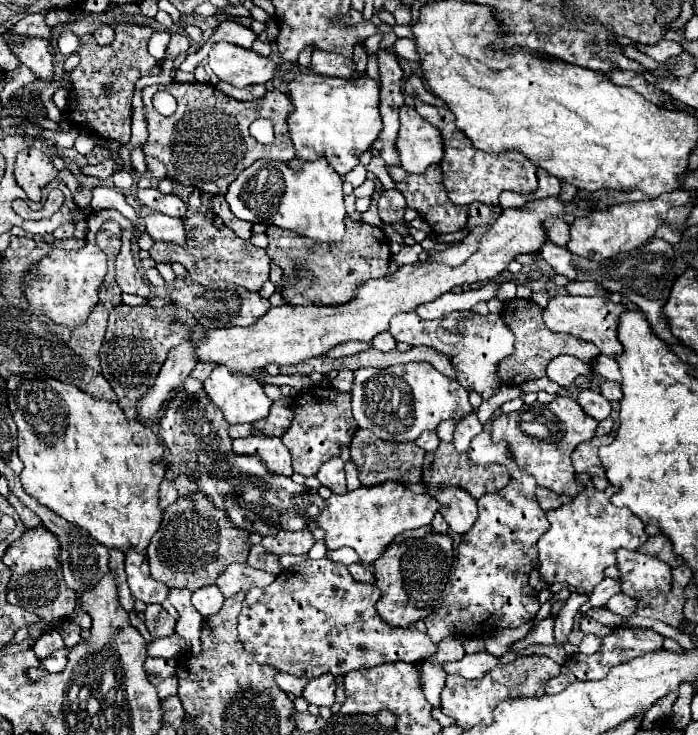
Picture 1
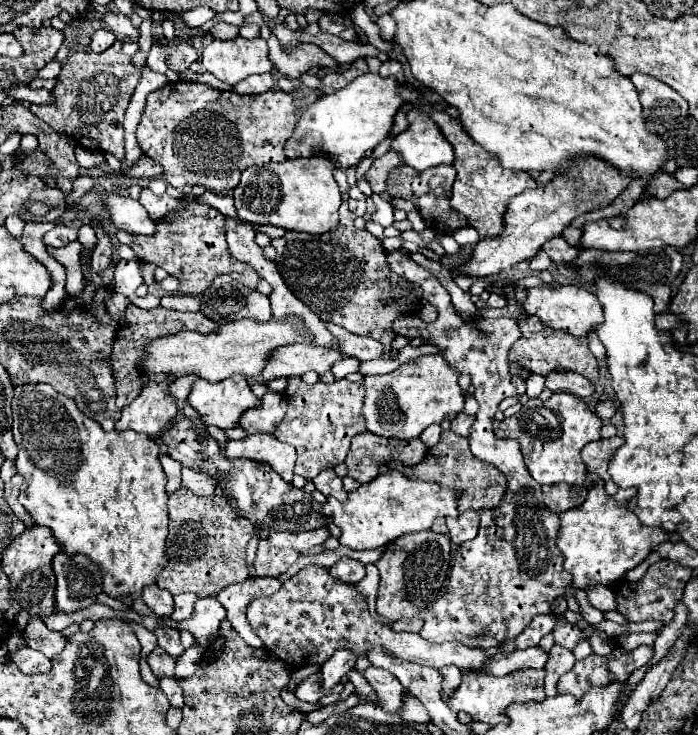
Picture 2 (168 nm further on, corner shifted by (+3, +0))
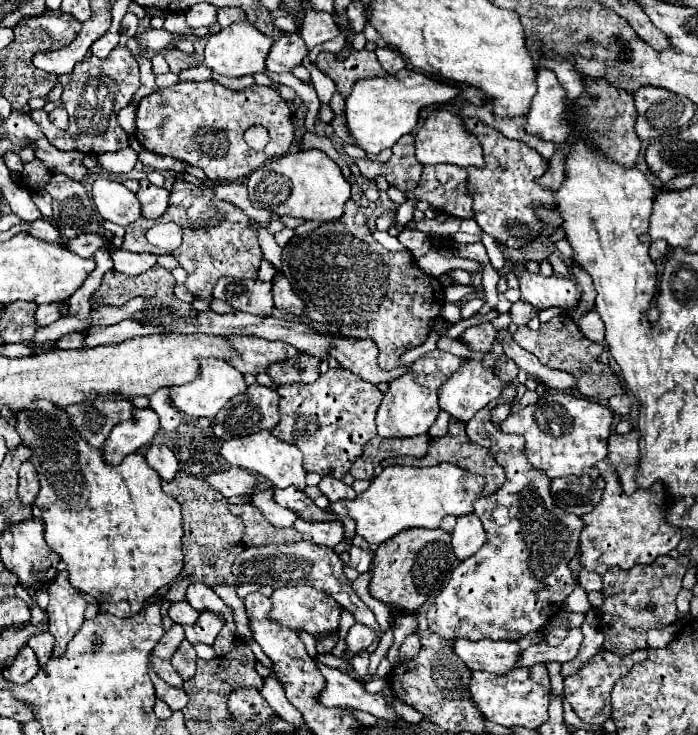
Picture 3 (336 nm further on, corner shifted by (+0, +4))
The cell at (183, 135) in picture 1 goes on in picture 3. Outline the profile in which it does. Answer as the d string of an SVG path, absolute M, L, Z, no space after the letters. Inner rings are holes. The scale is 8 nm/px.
M212 79L200 83L180 81L174 87L156 89L138 103L136 125L136 139L146 151L196 165L208 179L222 179L228 183L282 157L294 141L290 111L274 89L252 85L242 91L232 91ZM252 125L262 125L270 133L270 143L262 151L250 149L244 141L244 131Z

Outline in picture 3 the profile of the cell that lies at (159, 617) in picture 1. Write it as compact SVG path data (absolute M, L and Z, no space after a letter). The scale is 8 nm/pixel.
M182 641L178 651L172 657L172 667L182 677L182 681L190 679L196 673L196 651L188 641Z

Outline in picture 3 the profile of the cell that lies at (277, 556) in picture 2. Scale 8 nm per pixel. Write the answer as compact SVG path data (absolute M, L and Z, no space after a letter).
M232 505L232 513L238 513L244 519L244 543L246 545L266 545L266 543L292 543L300 541L300 533L294 527L278 529L264 519L258 507L254 505Z

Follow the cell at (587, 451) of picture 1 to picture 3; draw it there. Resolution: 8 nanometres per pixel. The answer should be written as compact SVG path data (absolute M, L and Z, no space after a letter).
M634 429L626 435L610 435L608 439L608 459L614 463L620 483L626 493L632 493L638 489L636 483L636 471L640 465L640 431Z

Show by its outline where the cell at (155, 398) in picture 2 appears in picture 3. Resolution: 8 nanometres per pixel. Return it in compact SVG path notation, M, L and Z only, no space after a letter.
M134 409L132 419L118 423L102 445L104 463L118 465L130 453L148 447L160 429L160 419L152 409Z

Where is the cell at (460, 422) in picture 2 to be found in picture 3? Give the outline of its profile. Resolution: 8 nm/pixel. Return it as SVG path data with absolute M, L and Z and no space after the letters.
M466 359L464 363L466 367L460 367L460 371L440 387L438 401L442 411L468 423L480 409L498 399L504 383L480 361Z

